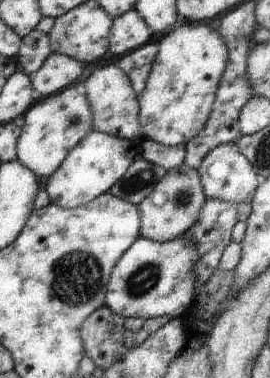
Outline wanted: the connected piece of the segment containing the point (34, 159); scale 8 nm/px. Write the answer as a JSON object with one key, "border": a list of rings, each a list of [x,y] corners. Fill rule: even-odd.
{"border":[[[71,86],[57,94],[41,98],[23,117],[23,127],[17,141],[17,160],[40,180],[57,172],[69,151],[81,143],[93,130],[93,113],[79,86]]]}

